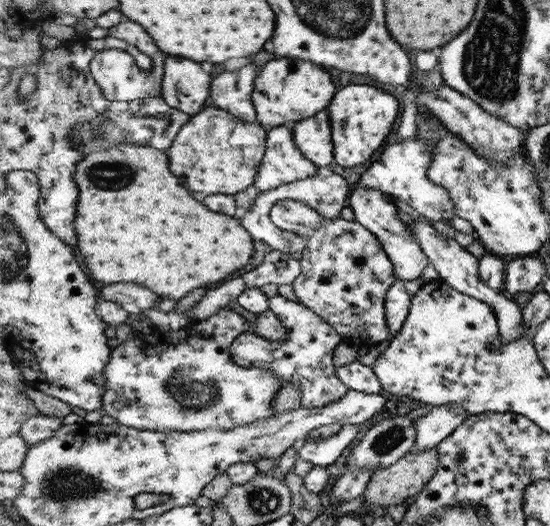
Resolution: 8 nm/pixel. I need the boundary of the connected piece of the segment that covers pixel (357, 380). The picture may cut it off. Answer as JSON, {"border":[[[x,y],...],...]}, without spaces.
{"border":[[[359,360],[346,364],[337,370],[338,376],[351,387],[351,390],[364,394],[382,394],[382,384],[371,365],[362,364]]]}

